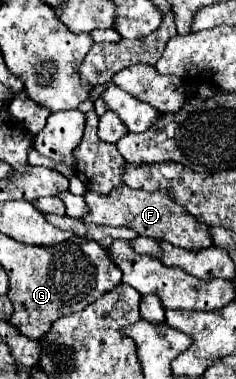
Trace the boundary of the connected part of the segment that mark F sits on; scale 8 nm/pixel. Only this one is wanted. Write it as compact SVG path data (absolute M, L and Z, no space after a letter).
M121 184L119 188L113 188L107 196L87 192L85 202L89 206L89 214L83 218L85 222L105 224L105 226L127 226L135 230L139 236L167 240L173 246L179 246L185 250L201 250L213 244L209 226L201 224L187 210L183 210L173 198L169 198L167 192L161 192L161 190L149 194L145 190L133 190L127 184Z

